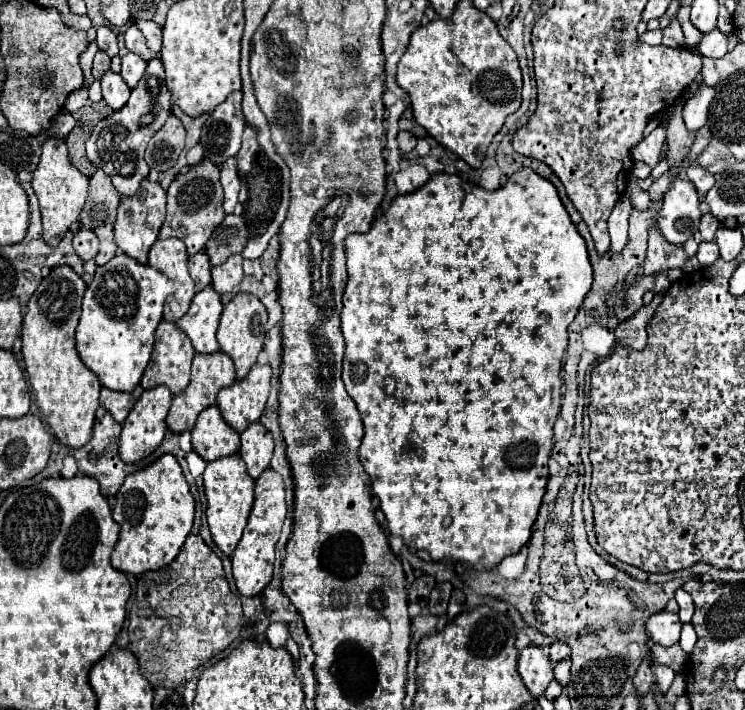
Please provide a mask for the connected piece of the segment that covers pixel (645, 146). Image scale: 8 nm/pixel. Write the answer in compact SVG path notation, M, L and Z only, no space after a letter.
M656 127L648 137L644 137L644 139L632 149L632 159L634 159L634 161L648 163L650 167L656 167L664 139L666 139L666 129L664 129L664 127Z

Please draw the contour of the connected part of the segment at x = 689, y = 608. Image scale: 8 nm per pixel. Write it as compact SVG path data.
M678 589L678 591L676 591L676 603L678 603L678 607L680 607L680 611L678 611L680 621L682 621L682 623L688 623L688 621L692 619L692 615L694 615L694 603L692 603L692 599L688 597L686 591Z

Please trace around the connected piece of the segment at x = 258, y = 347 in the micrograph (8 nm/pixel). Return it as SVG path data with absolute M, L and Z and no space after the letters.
M236 293L234 299L222 311L222 319L218 327L218 343L220 343L220 351L230 355L230 359L234 361L238 379L246 377L250 367L256 363L258 353L262 351L266 321L268 321L268 313L264 305L260 303L260 299L254 295L246 295L246 293Z

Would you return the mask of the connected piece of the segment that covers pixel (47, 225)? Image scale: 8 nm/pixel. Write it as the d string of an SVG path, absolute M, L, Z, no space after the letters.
M48 139L42 147L42 157L38 163L38 169L32 173L32 187L40 203L42 211L42 225L44 225L44 241L52 247L60 243L60 239L66 235L66 231L80 219L82 207L88 197L88 177L84 177L76 167L68 161L68 149L62 139Z

